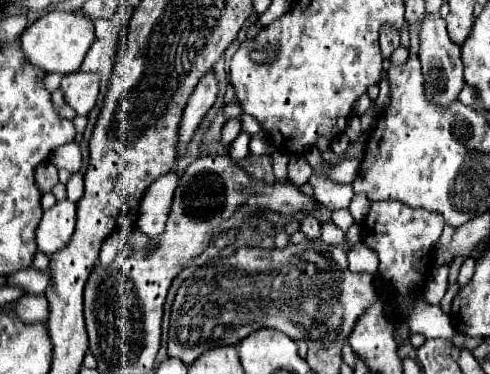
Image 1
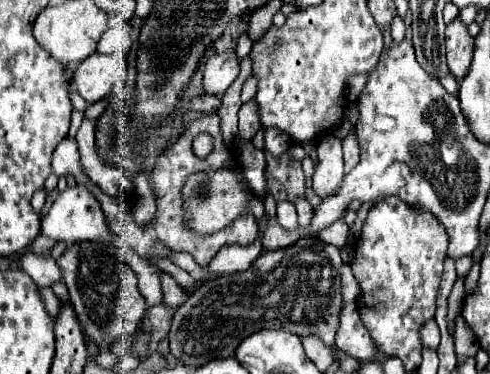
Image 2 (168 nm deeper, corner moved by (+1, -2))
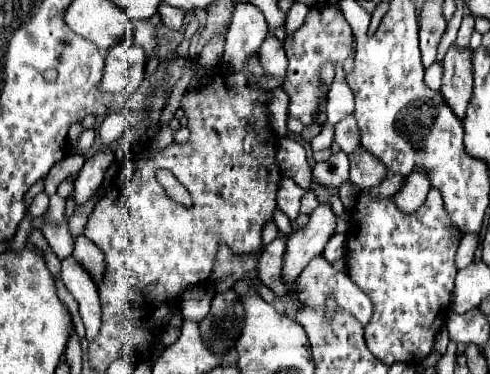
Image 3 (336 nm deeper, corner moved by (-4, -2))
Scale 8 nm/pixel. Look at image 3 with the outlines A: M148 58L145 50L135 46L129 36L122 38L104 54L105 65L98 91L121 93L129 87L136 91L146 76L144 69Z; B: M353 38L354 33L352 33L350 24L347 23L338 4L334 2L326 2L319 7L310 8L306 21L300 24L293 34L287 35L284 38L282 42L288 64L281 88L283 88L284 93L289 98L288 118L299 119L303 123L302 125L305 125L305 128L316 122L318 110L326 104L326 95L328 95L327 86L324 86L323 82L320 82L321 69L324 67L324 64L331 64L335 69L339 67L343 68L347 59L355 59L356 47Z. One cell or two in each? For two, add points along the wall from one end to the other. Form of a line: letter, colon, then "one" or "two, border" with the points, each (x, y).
A: one
B: one

